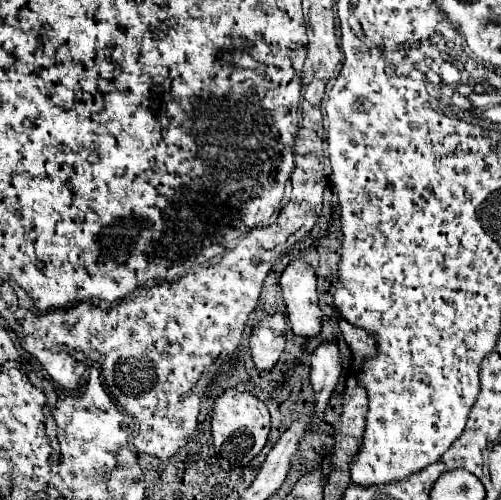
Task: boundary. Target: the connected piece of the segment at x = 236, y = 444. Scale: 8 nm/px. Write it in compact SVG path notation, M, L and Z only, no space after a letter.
M235 388L225 390L213 404L211 410L211 432L213 432L213 448L217 452L217 460L223 470L243 468L247 466L265 446L269 436L269 410L257 400L251 392L237 392Z

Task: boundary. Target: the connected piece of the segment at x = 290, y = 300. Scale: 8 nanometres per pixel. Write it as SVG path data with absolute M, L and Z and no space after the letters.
M293 260L281 274L287 320L297 336L317 336L321 330L321 310L315 270L301 260Z

